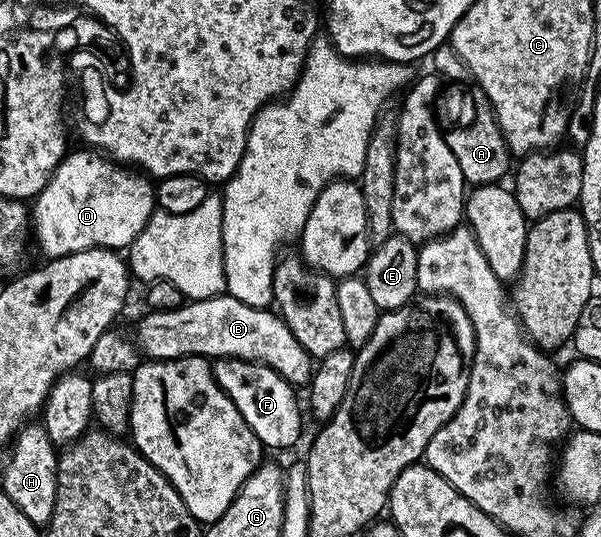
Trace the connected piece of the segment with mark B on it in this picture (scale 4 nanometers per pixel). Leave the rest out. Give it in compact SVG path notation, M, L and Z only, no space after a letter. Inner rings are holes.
M221 295L199 301L187 300L174 309L146 311L138 321L138 337L136 344L143 358L151 361L178 361L181 357L204 357L221 359L238 357L242 361L256 361L259 365L269 365L272 371L295 387L305 386L314 376L316 361L307 350L297 342L295 335L289 330L277 312L269 308L257 309L248 307L248 303L240 303L240 299L229 295Z

